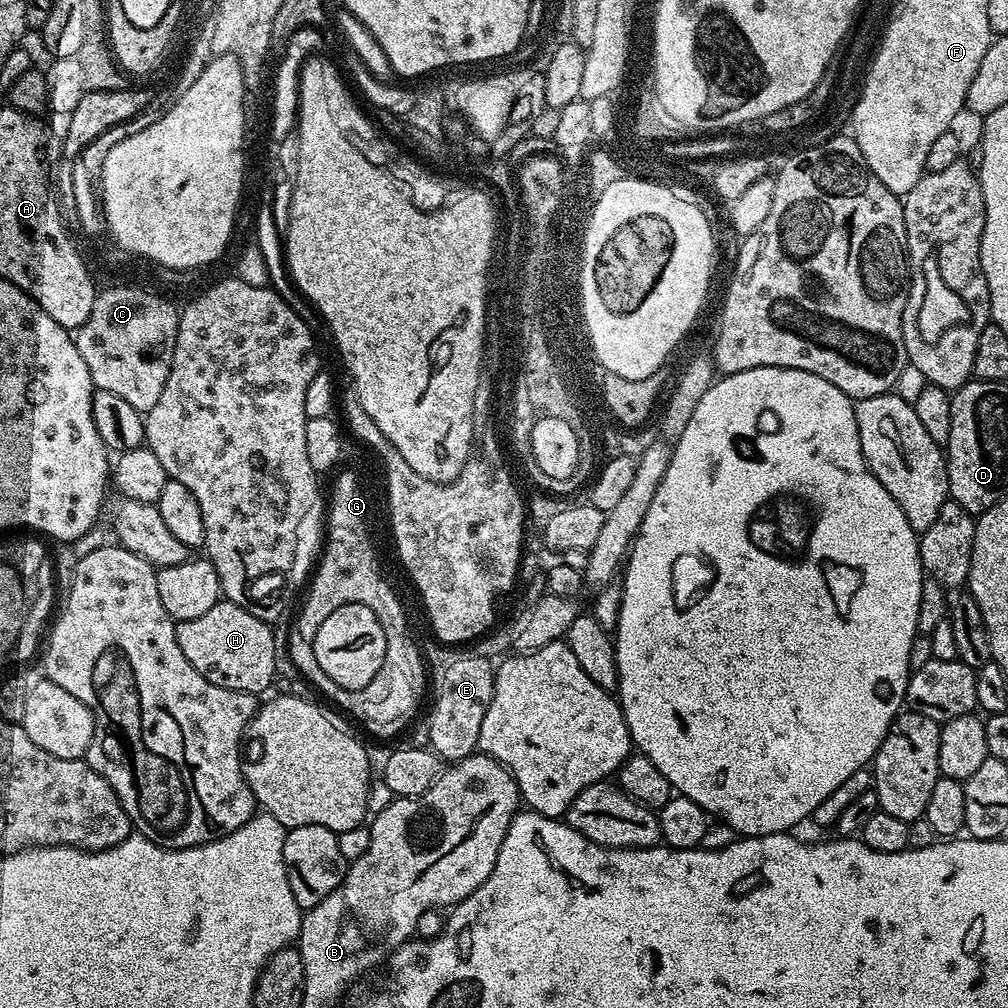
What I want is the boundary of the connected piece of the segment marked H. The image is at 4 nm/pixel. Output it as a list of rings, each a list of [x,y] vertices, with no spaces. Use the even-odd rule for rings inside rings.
[[[222,598],[199,618],[179,621],[176,625],[176,637],[179,655],[186,661],[187,667],[198,670],[198,674],[214,682],[214,686],[253,694],[261,694],[260,692],[269,691],[273,687],[275,654],[272,624],[269,621],[254,618],[250,610],[238,606],[232,600]]]

